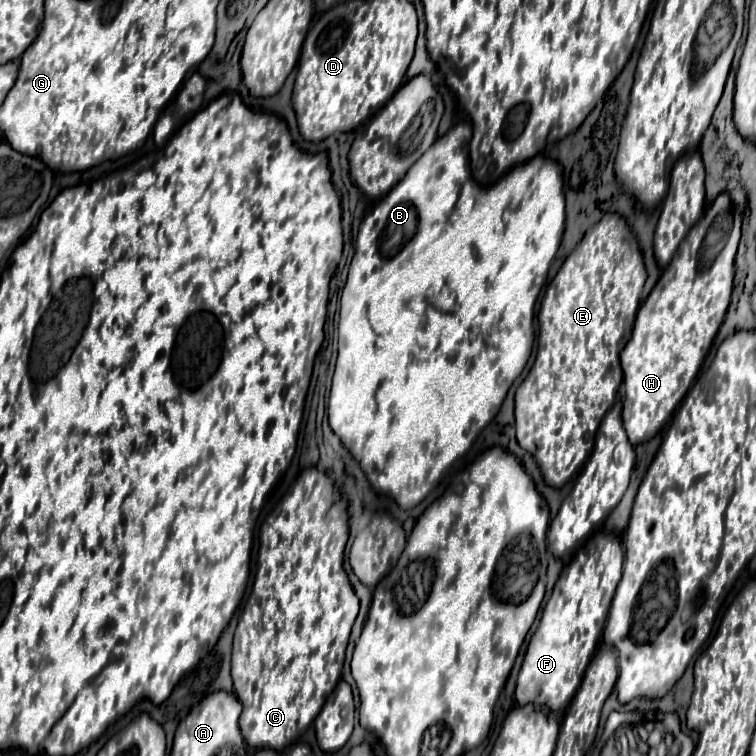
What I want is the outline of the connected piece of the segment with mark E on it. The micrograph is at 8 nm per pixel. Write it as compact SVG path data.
M607 212L585 232L545 290L541 310L537 314L537 356L525 382L515 392L515 428L519 446L535 456L545 482L553 488L561 488L585 464L593 450L593 436L601 416L613 406L615 392L623 380L619 352L631 336L645 278L647 272L643 256L633 234L629 234L625 218L621 214Z

